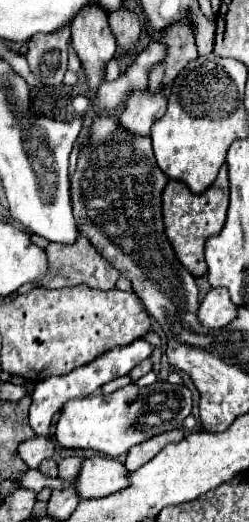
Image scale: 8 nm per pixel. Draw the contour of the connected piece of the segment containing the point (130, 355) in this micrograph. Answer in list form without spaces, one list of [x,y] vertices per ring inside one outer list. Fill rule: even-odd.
[[[137,339],[125,347],[115,347],[113,351],[107,351],[101,359],[95,359],[93,363],[89,363],[87,367],[79,367],[79,369],[73,369],[71,373],[67,375],[61,375],[61,377],[49,377],[49,379],[43,379],[35,385],[33,389],[33,405],[31,405],[31,429],[41,435],[41,437],[49,437],[49,429],[51,429],[51,419],[57,411],[61,411],[61,407],[71,401],[71,399],[83,399],[87,395],[91,395],[95,389],[99,389],[101,385],[105,385],[107,381],[115,379],[115,377],[121,377],[121,375],[127,375],[133,367],[137,367],[141,361],[145,361],[153,351],[153,345],[149,347],[147,341],[143,339]]]

